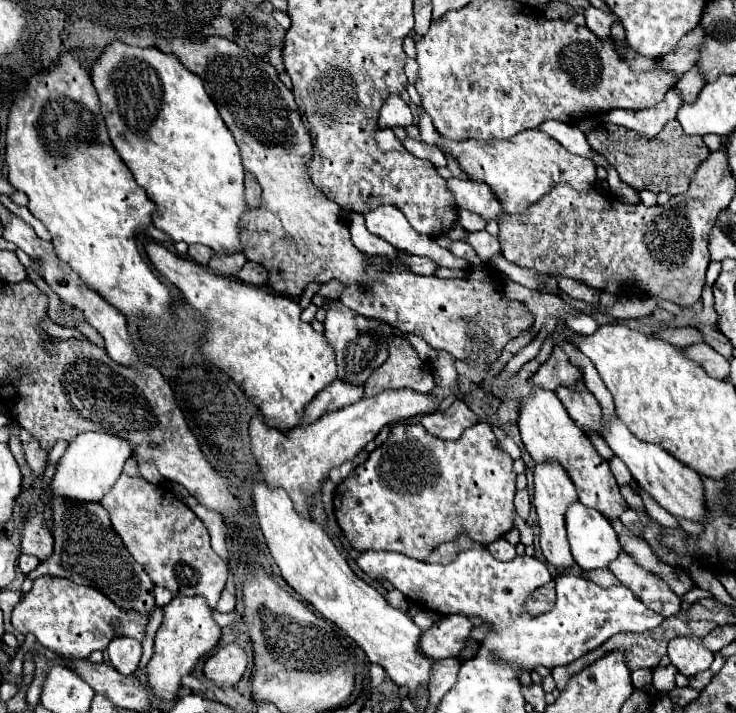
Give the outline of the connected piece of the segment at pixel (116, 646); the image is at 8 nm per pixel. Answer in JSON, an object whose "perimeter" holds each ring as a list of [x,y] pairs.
{"perimeter":[[[114,638],[108,646],[108,656],[120,674],[134,674],[142,656],[142,644],[132,638]]]}

